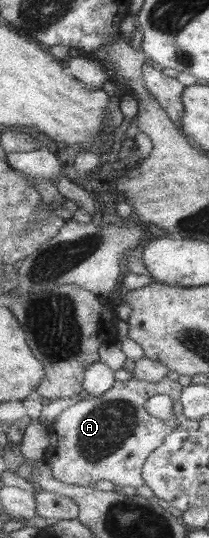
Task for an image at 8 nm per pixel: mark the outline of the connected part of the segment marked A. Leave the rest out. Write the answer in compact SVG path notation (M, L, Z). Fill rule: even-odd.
M132 376L126 382L117 381L102 397L88 397L63 411L54 423L46 425L51 440L44 460L51 466L55 478L75 488L95 486L102 479L119 488L142 487L145 484L143 467L146 460L163 444L166 436L178 427L174 415L169 421L162 421L147 411L149 400L156 395L179 398L183 395L183 386L168 377L158 383L150 383Z

